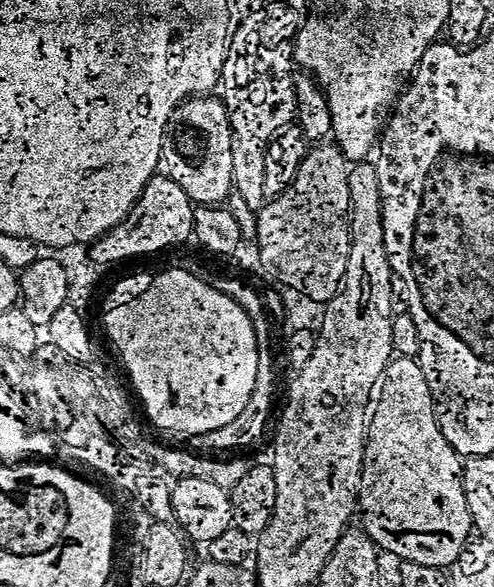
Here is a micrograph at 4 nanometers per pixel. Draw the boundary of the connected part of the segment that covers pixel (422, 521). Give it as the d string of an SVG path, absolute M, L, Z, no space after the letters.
M399 356L387 366L377 405L369 418L358 509L361 518L363 514L362 529L380 551L396 553L404 562L450 568L465 553L471 534L473 536L473 523L463 487L465 462L445 430L439 427L428 371L422 366L423 371L419 364L416 359Z

